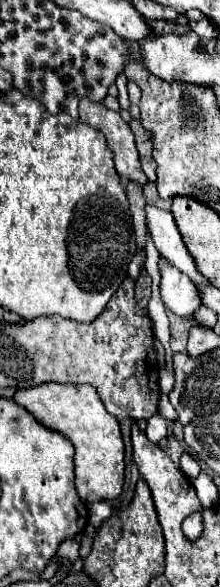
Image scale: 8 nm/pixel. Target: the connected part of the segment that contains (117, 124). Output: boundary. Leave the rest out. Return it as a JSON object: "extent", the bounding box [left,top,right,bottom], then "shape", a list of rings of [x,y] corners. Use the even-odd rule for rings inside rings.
{"extent":[79,99,147,185],"shape":[[[81,99],[79,101],[79,119],[93,129],[101,129],[107,137],[109,147],[115,153],[115,169],[121,177],[137,181],[141,185],[147,183],[145,173],[141,171],[139,153],[135,149],[135,139],[131,127],[121,119],[117,111],[107,109],[103,103]]]}

